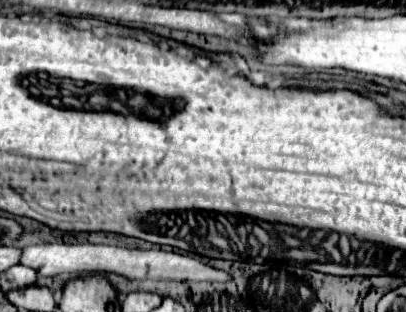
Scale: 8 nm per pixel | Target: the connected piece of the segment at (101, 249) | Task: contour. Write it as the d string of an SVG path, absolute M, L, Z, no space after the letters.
M43 243L31 245L23 249L21 263L25 267L35 269L43 277L55 277L61 273L67 275L83 275L83 273L117 273L127 277L129 281L137 279L153 279L153 281L231 281L227 271L209 267L201 263L195 255L183 255L173 251L143 251L143 249L125 249L113 245L93 245L93 243L77 243L77 245L59 245L59 243Z

